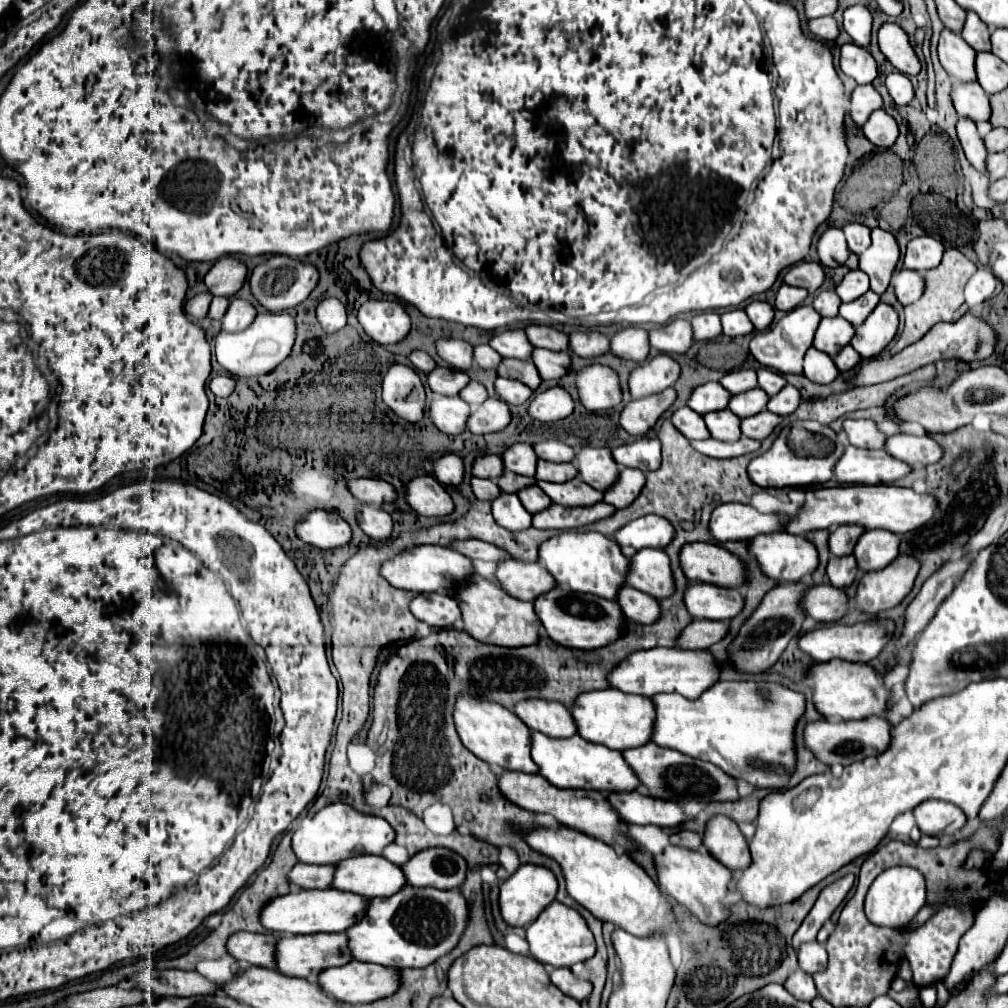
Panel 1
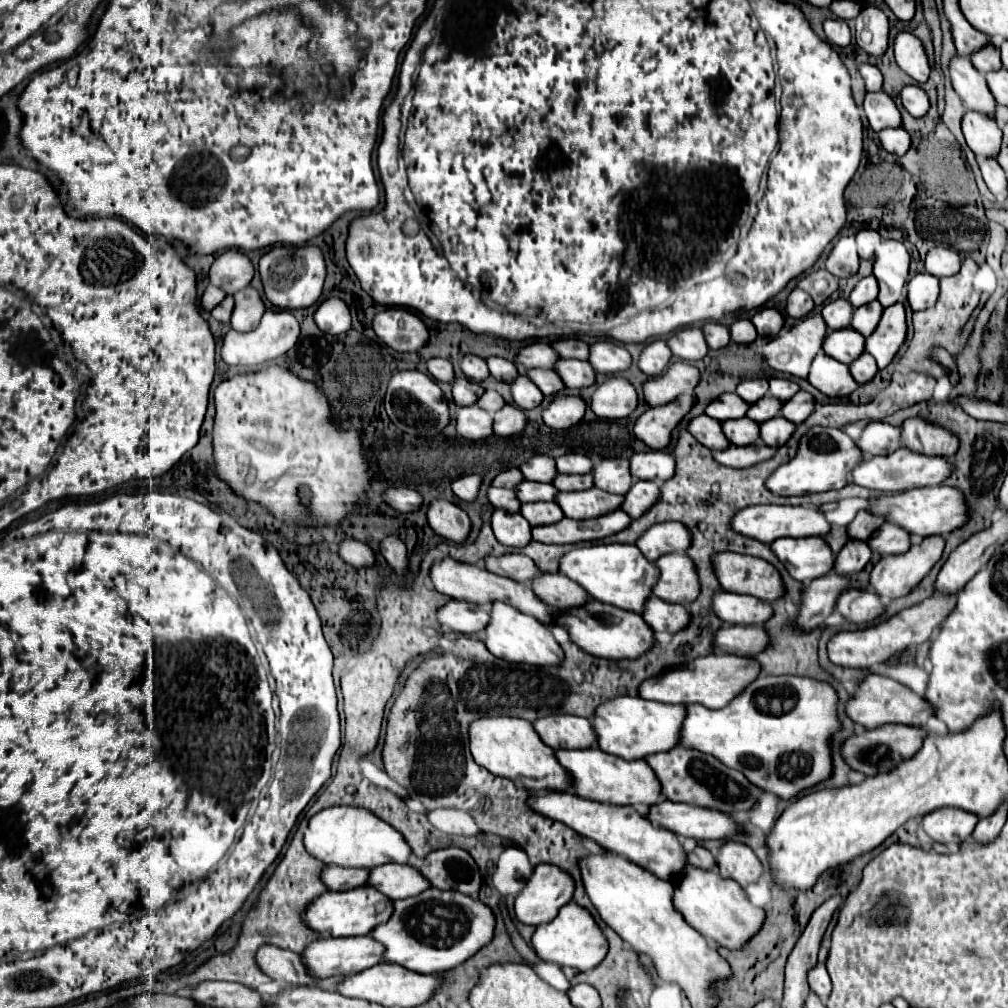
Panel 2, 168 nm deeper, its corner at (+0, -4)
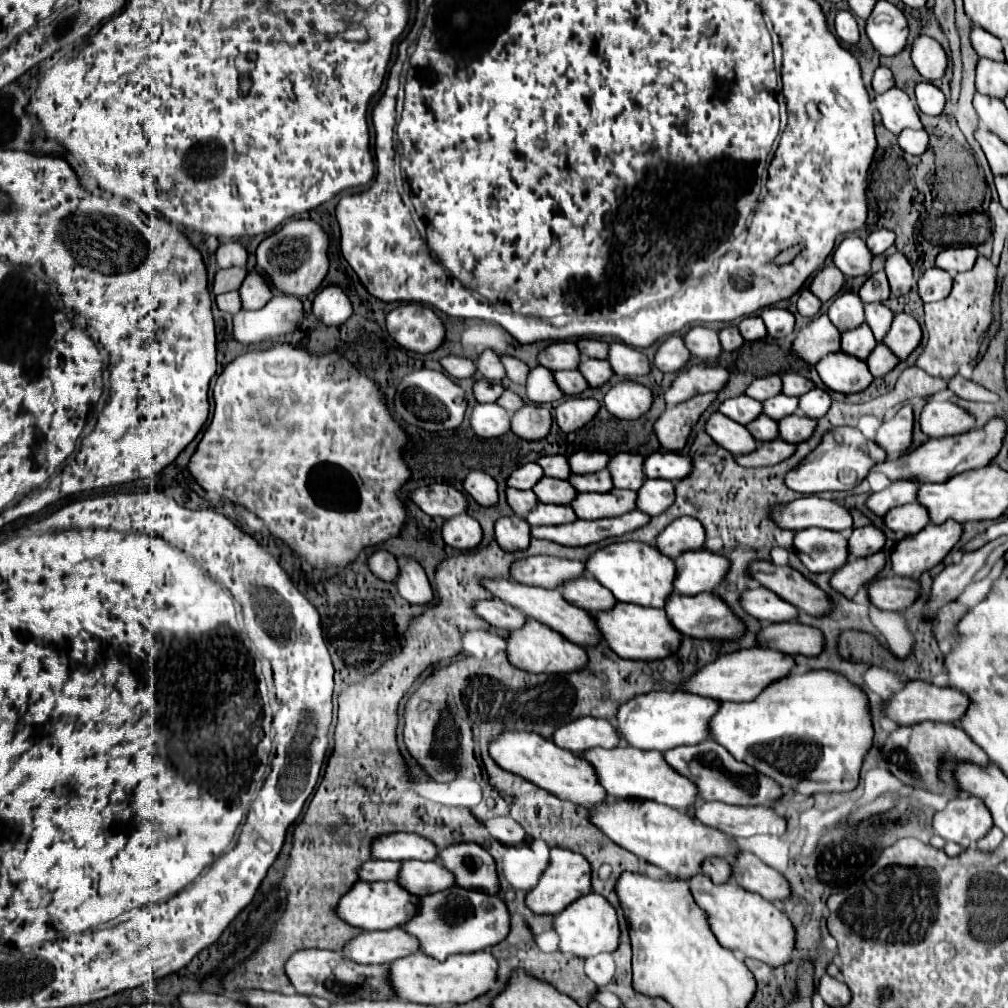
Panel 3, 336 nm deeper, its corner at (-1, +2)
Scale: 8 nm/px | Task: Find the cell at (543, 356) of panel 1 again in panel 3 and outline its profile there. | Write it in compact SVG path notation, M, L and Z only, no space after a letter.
M582 359L580 371L590 383L590 387L602 387L614 375L612 367L608 367L608 361L600 361L600 359Z

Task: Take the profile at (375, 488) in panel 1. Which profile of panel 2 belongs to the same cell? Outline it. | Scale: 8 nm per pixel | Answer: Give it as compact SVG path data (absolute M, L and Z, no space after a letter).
M389 487L383 491L383 501L401 513L411 513L421 505L421 495L407 487Z

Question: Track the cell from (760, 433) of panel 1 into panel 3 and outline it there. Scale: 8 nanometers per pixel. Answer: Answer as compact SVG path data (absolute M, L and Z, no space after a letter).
M788 415L782 421L778 421L778 425L780 425L780 437L784 441L788 441L788 443L802 443L804 439L812 437L812 433L816 429L816 419Z

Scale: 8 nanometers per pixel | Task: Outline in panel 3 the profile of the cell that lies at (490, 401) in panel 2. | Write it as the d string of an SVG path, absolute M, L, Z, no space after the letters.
M504 391L504 395L498 399L498 405L502 405L502 407L504 407L506 411L510 411L510 413L516 413L518 407L524 407L526 403L524 403L516 393Z

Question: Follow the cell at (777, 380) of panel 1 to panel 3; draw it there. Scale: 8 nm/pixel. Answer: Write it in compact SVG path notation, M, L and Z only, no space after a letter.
M784 373L782 375L782 383L784 383L784 389L782 389L784 395L800 397L800 395L808 393L810 389L814 389L814 383L810 379L798 375L798 373Z

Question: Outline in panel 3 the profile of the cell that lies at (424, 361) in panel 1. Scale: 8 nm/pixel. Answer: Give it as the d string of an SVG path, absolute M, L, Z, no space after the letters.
M448 355L440 363L448 371L448 375L454 377L454 379L468 379L468 377L474 377L476 375L476 363L472 359Z

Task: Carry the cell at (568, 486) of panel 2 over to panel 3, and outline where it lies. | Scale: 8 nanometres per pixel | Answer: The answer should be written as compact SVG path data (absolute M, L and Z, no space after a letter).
M606 469L598 473L588 473L588 475L570 475L570 483L582 493L582 491L594 491L594 493L606 493L614 487L612 475L608 475Z

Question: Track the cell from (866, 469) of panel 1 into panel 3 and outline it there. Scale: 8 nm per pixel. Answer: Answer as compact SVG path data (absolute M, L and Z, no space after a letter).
M990 419L984 427L976 427L968 433L930 439L924 445L920 445L916 451L908 453L906 457L896 459L896 461L878 463L872 471L886 473L890 477L890 481L918 479L922 483L942 483L958 473L964 473L970 469L980 469L980 467L992 463L992 459L996 459L996 455L1000 453L1002 441L1004 441L1004 419Z

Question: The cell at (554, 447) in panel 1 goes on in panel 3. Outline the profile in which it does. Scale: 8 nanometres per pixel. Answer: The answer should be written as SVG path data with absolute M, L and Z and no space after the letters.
M578 451L570 455L570 467L572 467L572 473L578 473L578 475L596 473L608 467L608 459L610 455L602 451Z

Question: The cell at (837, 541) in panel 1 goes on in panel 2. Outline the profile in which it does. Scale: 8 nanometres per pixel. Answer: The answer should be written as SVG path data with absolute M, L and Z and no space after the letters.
M865 509L857 513L857 517L849 523L847 527L847 537L857 539L857 541L867 541L873 531L877 531L885 521L881 517L869 515Z

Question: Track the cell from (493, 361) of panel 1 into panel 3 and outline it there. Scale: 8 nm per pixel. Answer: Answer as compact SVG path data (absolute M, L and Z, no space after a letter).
M502 357L502 363L504 363L504 367L506 367L506 375L508 375L508 379L510 381L514 381L514 383L520 383L520 385L524 385L524 379L528 379L528 371L530 371L530 367L526 365L526 363L522 363L520 359L516 359L516 357Z

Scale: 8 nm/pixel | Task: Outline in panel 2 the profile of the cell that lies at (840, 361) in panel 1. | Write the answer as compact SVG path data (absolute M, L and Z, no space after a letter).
M861 353L851 365L849 365L849 371L853 375L853 379L857 383L867 383L873 379L873 375L879 371L877 365L875 365L875 359L869 355L869 353Z

